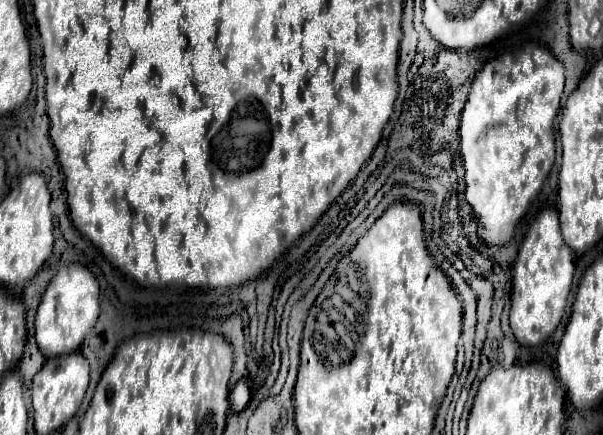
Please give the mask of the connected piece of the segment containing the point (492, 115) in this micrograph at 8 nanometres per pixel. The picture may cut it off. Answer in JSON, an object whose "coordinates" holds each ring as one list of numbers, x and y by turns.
{"coordinates":[[535,43,506,51,485,63,477,73,469,99,461,113,461,159,465,167,465,201,471,205,477,237,489,247,511,243,521,217,527,213,531,201,541,193,545,179,555,163,555,117,561,109,561,93,565,83,565,69,549,49]]}

